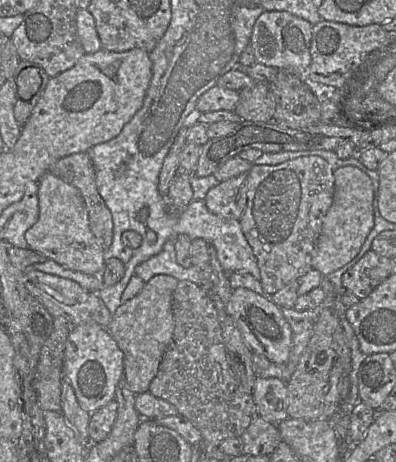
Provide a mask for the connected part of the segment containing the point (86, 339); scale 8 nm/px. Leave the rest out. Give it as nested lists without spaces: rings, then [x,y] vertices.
[[[94,322],[82,323],[68,335],[62,372],[80,406],[92,414],[115,400],[117,384],[124,375],[124,356],[107,328]]]

